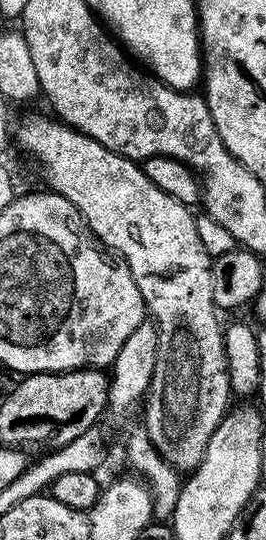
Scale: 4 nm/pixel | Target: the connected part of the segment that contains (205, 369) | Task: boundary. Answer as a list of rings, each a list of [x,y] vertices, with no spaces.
[[[26,118],[19,126],[17,123],[16,146],[18,142],[24,153],[31,154],[42,165],[42,174],[50,185],[47,187],[67,198],[71,207],[77,213],[78,210],[82,213],[91,232],[99,238],[97,241],[107,251],[115,250],[119,254],[115,255],[130,269],[132,280],[136,280],[136,288],[140,288],[149,321],[153,322],[158,333],[156,368],[144,397],[144,433],[158,450],[158,457],[167,465],[178,472],[193,472],[202,463],[208,440],[212,440],[212,432],[216,432],[220,420],[228,413],[232,399],[222,339],[224,326],[218,323],[220,311],[212,300],[212,254],[206,251],[202,243],[202,234],[190,215],[193,214],[191,207],[180,204],[180,200],[172,200],[168,192],[160,192],[160,188],[156,188],[156,184],[144,176],[141,165],[135,159],[125,158],[95,138],[89,138],[79,130],[50,118]]]

